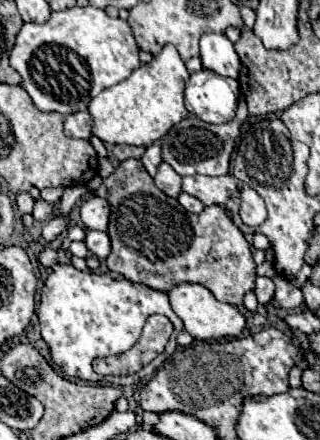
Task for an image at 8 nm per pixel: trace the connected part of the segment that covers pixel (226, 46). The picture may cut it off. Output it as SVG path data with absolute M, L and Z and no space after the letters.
M205 34L199 46L201 46L201 62L207 70L237 80L241 62L233 48L233 42L225 34Z

